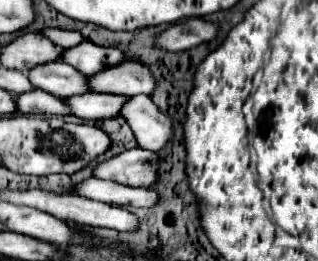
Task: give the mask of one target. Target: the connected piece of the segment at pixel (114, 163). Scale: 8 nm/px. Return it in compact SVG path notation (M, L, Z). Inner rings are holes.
M134 148L98 164L94 176L126 186L152 186L158 182L160 162L156 152Z

